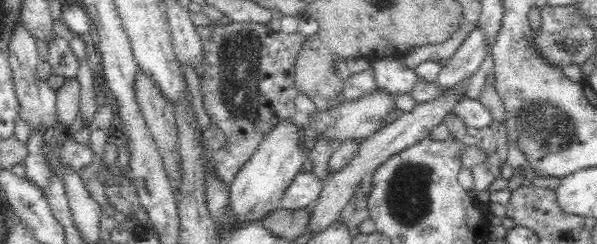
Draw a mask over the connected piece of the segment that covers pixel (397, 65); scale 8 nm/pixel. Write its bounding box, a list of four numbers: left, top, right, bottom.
[370,57,419,97]

